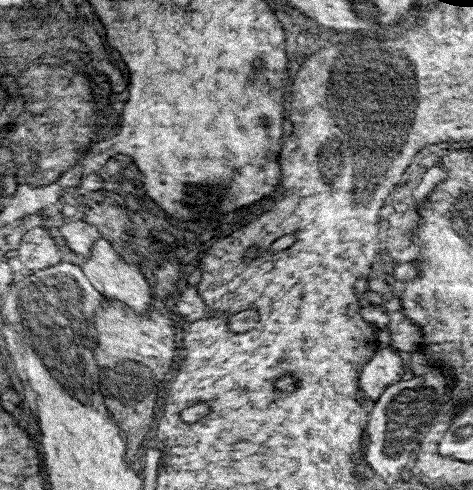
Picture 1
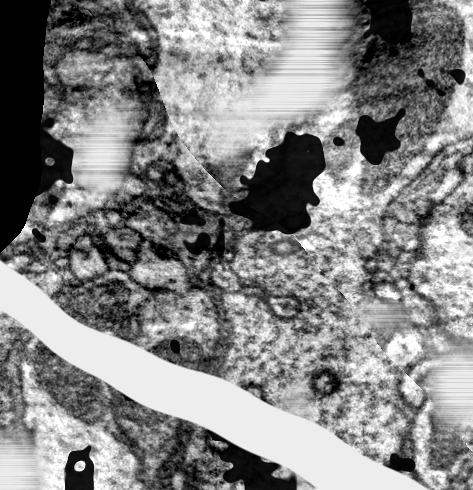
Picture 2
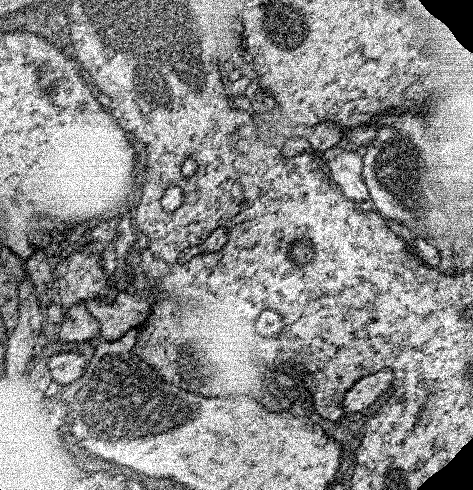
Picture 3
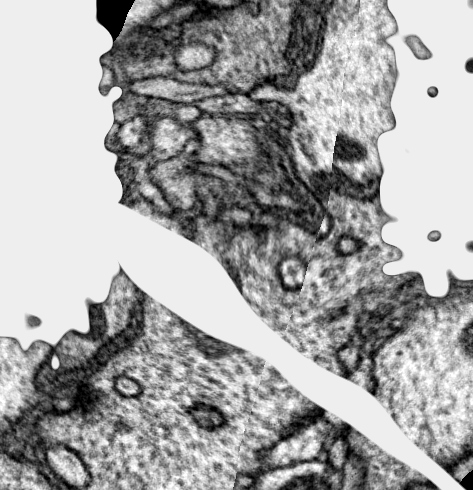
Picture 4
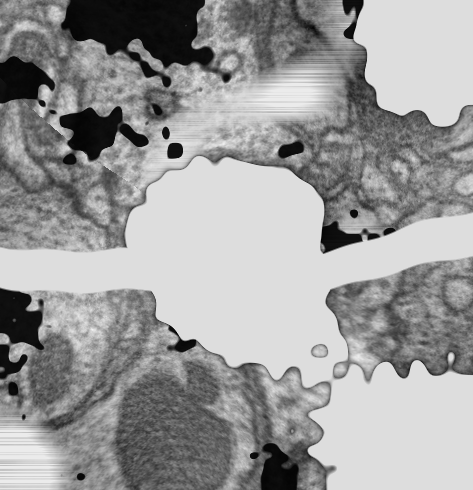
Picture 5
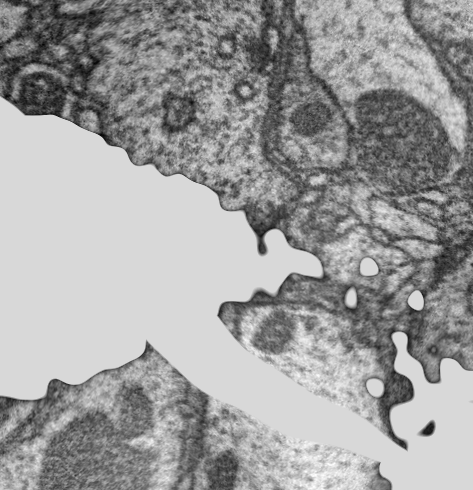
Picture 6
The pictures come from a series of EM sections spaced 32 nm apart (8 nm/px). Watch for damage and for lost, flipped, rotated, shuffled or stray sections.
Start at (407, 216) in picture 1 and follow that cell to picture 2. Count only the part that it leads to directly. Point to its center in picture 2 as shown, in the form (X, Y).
(408, 216)

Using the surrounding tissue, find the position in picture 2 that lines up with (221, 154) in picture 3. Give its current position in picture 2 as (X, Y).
(328, 237)

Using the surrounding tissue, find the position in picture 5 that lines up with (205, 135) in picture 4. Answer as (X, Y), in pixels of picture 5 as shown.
(362, 211)

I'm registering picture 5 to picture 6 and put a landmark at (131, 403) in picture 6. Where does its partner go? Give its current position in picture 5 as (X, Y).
(196, 377)

